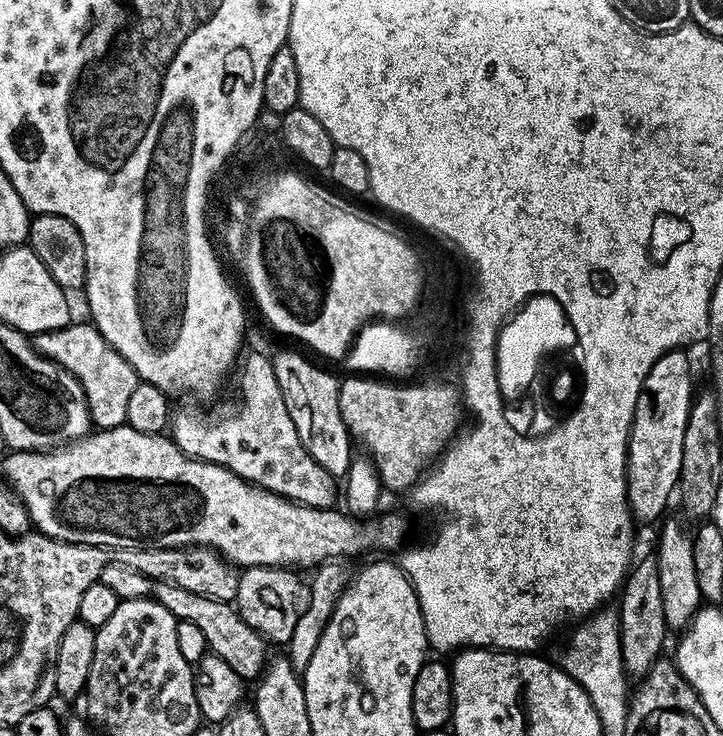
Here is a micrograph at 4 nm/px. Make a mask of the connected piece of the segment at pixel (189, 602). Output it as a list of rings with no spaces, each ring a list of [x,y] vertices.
[[[161,583],[155,585],[154,599],[162,606],[166,606],[166,610],[170,610],[170,614],[174,614],[177,621],[194,622],[194,626],[202,630],[202,638],[206,638],[208,652],[222,658],[222,662],[226,662],[226,666],[230,666],[230,670],[234,670],[234,674],[238,674],[241,680],[255,681],[264,671],[270,659],[270,652],[265,648],[266,641],[253,628],[246,626],[246,622],[238,615],[231,603],[211,600],[202,594],[182,590],[182,586]]]

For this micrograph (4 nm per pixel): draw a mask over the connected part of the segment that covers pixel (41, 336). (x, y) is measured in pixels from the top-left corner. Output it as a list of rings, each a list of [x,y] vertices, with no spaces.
[[[69,322],[66,327],[58,330],[35,333],[31,337],[32,346],[74,377],[84,391],[88,413],[92,415],[92,423],[97,429],[121,427],[126,418],[126,409],[130,407],[130,394],[138,382],[137,374],[130,362],[126,362],[126,358],[122,358],[122,354],[118,354],[118,350],[114,350],[106,338],[102,338],[95,324],[76,323]]]

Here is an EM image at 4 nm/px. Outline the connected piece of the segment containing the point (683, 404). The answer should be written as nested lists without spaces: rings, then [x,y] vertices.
[[[684,350],[667,352],[662,354],[662,358],[658,358],[658,362],[654,362],[654,366],[650,366],[650,374],[646,374],[642,390],[638,394],[638,402],[634,406],[632,429],[628,435],[628,509],[637,521],[659,521],[668,508],[668,499],[671,496],[673,499],[680,482],[682,438],[686,438],[686,418],[690,414],[694,395],[692,364],[686,353]]]

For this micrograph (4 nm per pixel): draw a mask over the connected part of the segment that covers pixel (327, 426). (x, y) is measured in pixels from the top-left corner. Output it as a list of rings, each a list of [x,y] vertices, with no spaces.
[[[280,352],[277,356],[273,355],[271,361],[274,378],[278,378],[282,398],[286,398],[286,410],[290,410],[290,418],[294,418],[294,430],[298,430],[302,446],[306,446],[310,458],[314,458],[322,470],[337,478],[344,478],[354,457],[354,441],[348,435],[346,422],[342,422],[338,402],[340,380],[296,352]]]

